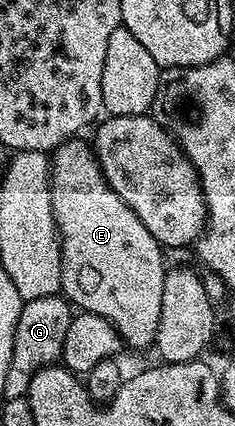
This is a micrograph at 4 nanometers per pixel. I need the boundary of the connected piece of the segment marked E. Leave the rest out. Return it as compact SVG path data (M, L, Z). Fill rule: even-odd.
M83 137L74 139L66 139L59 147L50 152L51 160L51 204L53 205L53 217L55 218L55 227L59 230L59 260L61 261L61 291L64 296L79 311L88 311L97 317L105 317L105 321L109 321L117 329L117 333L121 336L124 344L130 347L148 347L150 348L155 342L155 334L157 333L157 321L161 319L161 289L165 289L165 277L167 276L168 264L163 264L164 248L153 237L153 233L149 233L149 229L145 229L145 225L141 225L141 217L137 217L137 213L133 213L133 209L129 209L129 205L125 205L125 201L121 201L121 197L117 197L117 193L113 193L111 186L105 181L105 177L99 168L99 162L95 159L95 149L90 142L87 143Z

